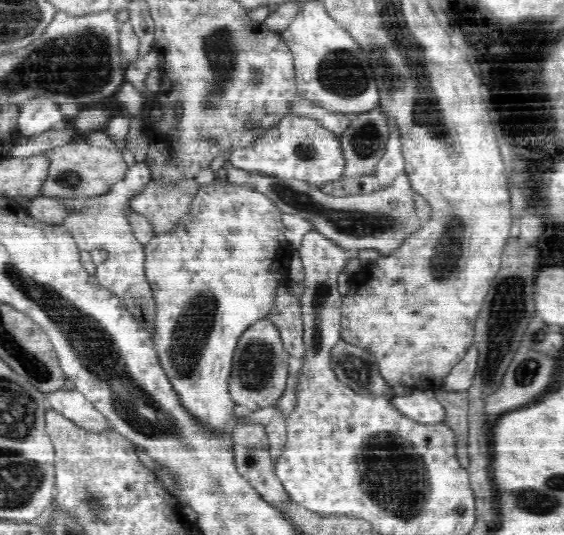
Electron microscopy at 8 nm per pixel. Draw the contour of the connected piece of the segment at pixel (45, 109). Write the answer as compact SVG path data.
M31 99L18 106L17 130L19 135L29 137L53 128L63 119L56 103L48 99Z

